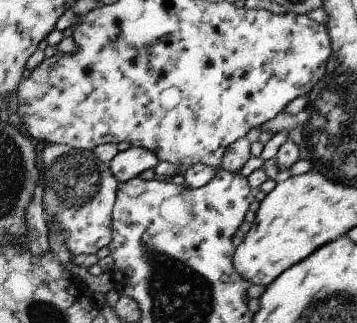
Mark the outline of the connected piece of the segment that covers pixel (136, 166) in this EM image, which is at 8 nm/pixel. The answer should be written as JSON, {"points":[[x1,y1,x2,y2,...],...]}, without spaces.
{"points":[[129,147,117,153,108,161,107,166,118,182,125,182,137,177,143,170,153,168,157,164,157,157,153,152,139,147]]}

